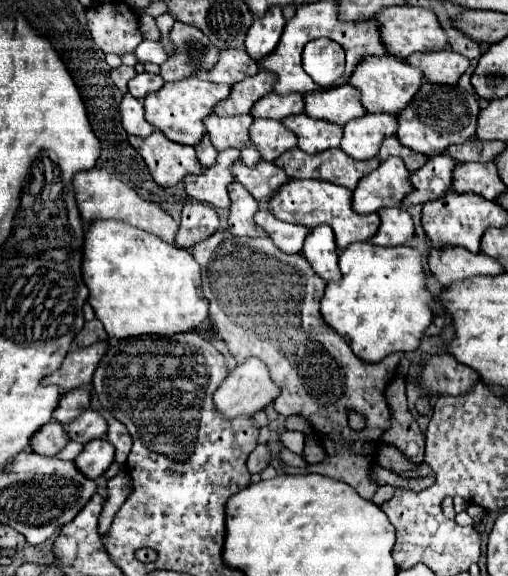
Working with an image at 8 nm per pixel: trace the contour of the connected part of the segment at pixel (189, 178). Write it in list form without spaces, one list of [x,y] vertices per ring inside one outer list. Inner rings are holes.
[[[226,149],[218,153],[218,159],[212,167],[204,169],[200,175],[186,175],[186,193],[202,203],[208,203],[218,209],[230,207],[228,191],[226,187],[234,181],[234,175],[230,173],[230,167],[234,161],[238,161],[240,151]]]

